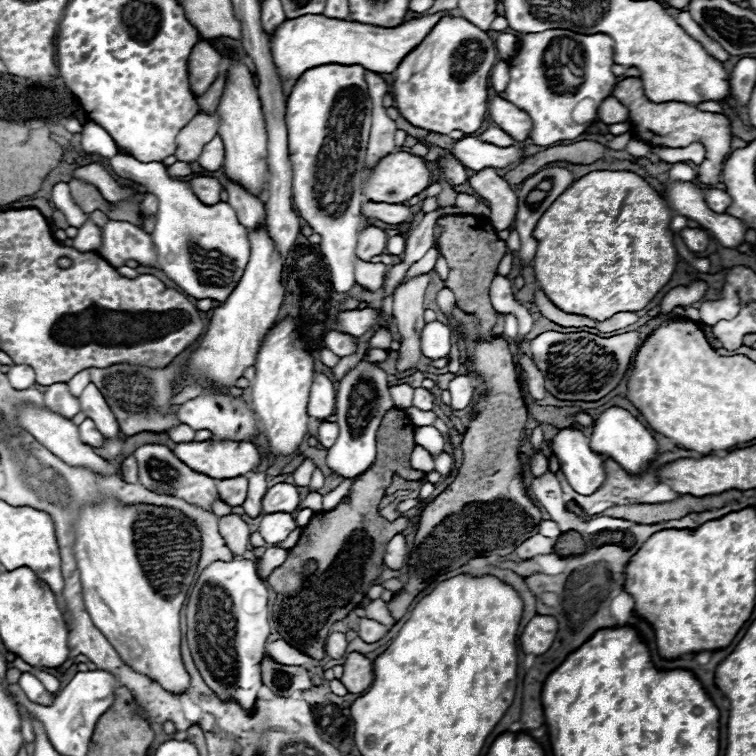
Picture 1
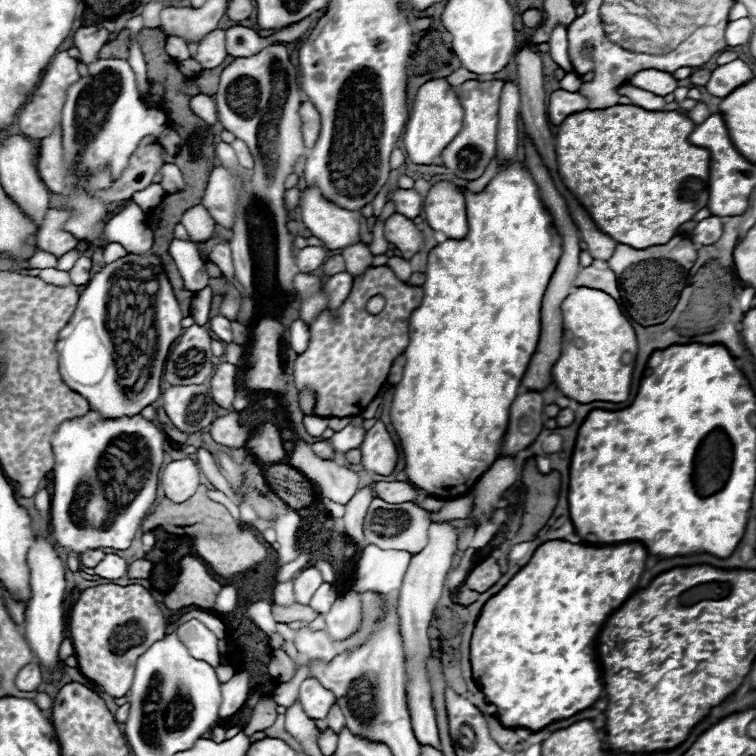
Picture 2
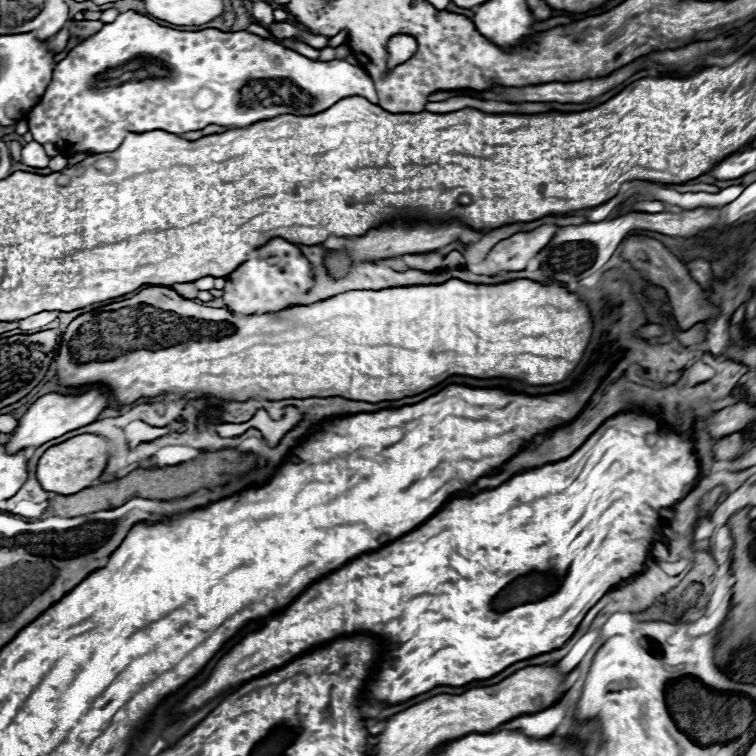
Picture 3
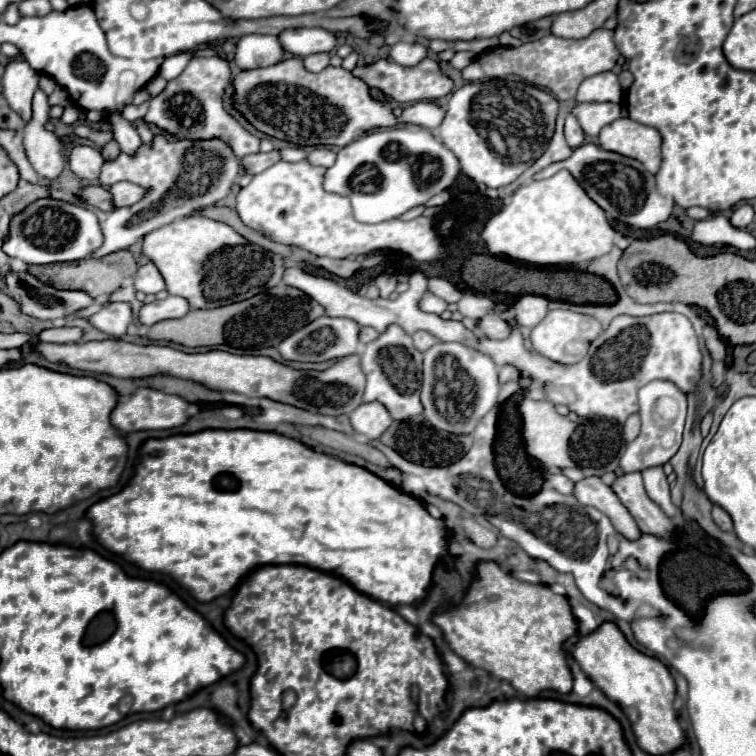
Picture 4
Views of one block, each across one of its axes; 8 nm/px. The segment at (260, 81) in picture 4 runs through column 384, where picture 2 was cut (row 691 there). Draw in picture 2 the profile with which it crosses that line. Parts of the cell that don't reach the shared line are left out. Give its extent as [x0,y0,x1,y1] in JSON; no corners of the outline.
[68,584,168,698]

